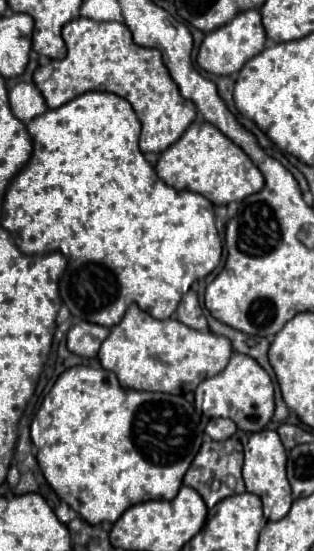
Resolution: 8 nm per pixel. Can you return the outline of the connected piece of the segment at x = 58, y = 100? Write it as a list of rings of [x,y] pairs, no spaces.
[[[77,18],[63,26],[63,40],[67,56],[63,60],[51,60],[47,66],[39,66],[33,74],[33,82],[49,108],[59,108],[89,90],[117,94],[133,106],[143,126],[139,138],[139,148],[143,152],[163,152],[177,142],[193,122],[195,104],[179,94],[159,50],[137,46],[125,24]]]

